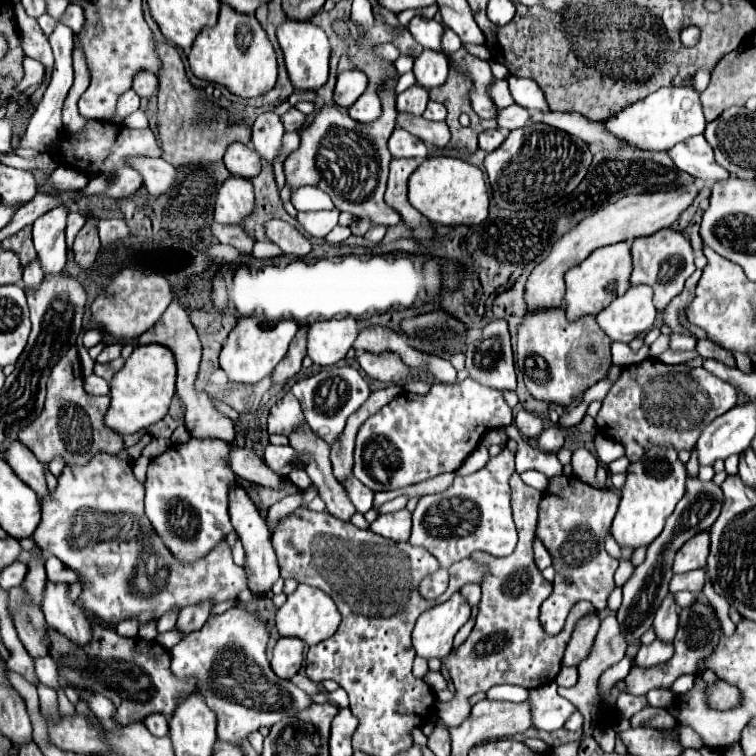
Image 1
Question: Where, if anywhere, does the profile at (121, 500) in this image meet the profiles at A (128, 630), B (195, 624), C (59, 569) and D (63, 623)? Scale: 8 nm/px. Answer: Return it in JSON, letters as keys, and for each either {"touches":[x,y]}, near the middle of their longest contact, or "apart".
{"A":{"touches":[129,619]},"B":{"touches":[199,603]},"C":{"touches":[64,564]},"D":{"touches":[84,609]}}

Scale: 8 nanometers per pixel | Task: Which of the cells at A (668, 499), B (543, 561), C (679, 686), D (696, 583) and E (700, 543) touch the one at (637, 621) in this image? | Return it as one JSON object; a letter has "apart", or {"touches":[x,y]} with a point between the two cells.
{"A":{"touches":[671,512]},"B":"apart","C":"apart","D":{"touches":[669,582]},"E":{"touches":[681,546]}}

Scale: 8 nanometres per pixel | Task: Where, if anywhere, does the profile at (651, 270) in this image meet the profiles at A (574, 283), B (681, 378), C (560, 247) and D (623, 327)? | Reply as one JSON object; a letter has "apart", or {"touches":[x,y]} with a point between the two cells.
{"A":{"touches":[631,263]},"B":"apart","C":{"touches":[652,233]},"D":{"touches":[652,295]}}

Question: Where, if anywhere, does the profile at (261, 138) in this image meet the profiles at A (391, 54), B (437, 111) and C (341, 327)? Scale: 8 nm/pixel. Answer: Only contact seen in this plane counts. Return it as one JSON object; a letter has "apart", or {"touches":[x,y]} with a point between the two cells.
{"A":"apart","B":"apart","C":"apart"}

